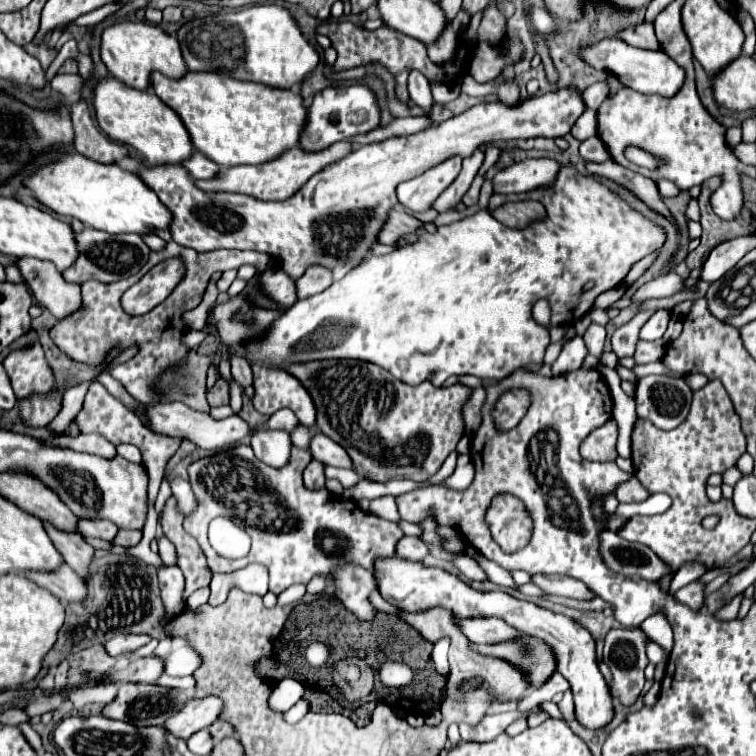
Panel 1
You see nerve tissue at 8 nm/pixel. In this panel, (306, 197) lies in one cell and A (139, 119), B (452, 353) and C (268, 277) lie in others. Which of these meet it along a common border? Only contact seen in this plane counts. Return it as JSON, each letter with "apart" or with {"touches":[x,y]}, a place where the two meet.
{"A":{"touches":[166,163]},"B":{"touches":[358,263]},"C":{"touches":[285,272]}}

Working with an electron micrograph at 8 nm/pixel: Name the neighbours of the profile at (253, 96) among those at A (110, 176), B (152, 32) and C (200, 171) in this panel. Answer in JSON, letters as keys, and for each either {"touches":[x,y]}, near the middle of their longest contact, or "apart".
{"A":"apart","B":{"touches":[165,75]},"C":{"touches":[208,158]}}

